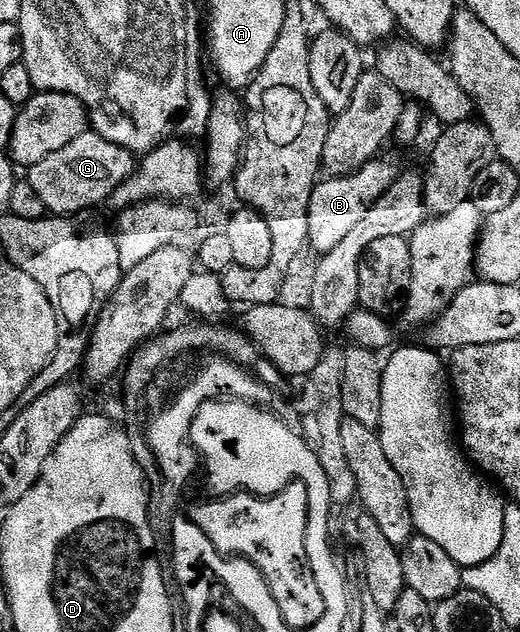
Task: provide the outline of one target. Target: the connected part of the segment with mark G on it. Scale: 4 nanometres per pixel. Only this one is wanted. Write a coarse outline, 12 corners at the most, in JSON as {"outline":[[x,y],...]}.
{"outline":[[97,132],[27,169],[53,217],[87,213],[137,157]]}

